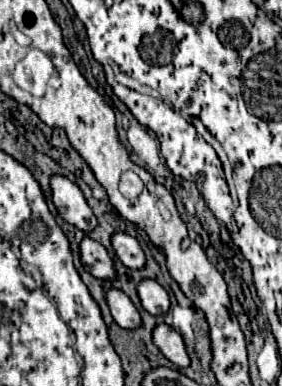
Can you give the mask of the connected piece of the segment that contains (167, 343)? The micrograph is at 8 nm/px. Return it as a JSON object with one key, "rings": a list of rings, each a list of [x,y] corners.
{"rings":[[[161,323],[155,327],[153,331],[153,343],[159,347],[159,351],[179,369],[185,369],[191,365],[185,341],[181,337],[181,333],[177,333],[173,327]]]}

